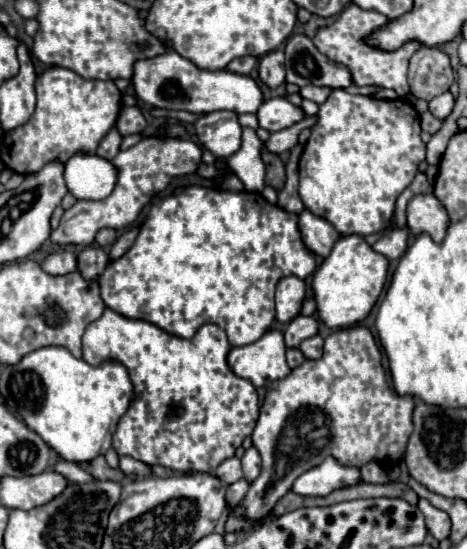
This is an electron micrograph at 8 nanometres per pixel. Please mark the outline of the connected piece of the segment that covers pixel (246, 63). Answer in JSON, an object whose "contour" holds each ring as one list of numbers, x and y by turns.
{"contour":[[244,56,244,58,236,58,236,60,232,60,232,64,228,64,228,68,226,70,230,70,230,72,236,72,236,74,250,74,252,70,254,70,254,66,256,66,256,58,254,56]]}

